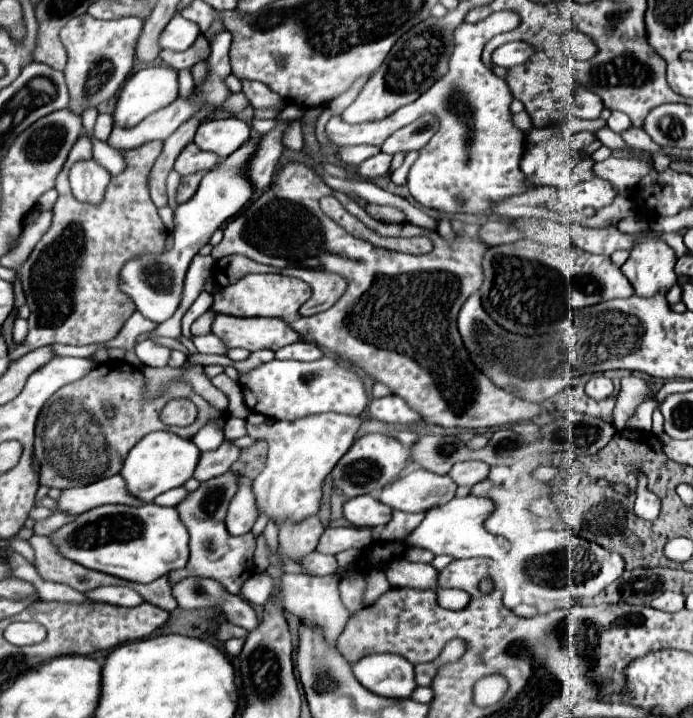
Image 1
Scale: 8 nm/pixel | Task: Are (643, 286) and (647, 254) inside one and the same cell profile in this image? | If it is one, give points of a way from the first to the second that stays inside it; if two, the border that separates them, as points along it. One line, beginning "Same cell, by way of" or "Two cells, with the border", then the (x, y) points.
Same cell, by way of (642, 270)

